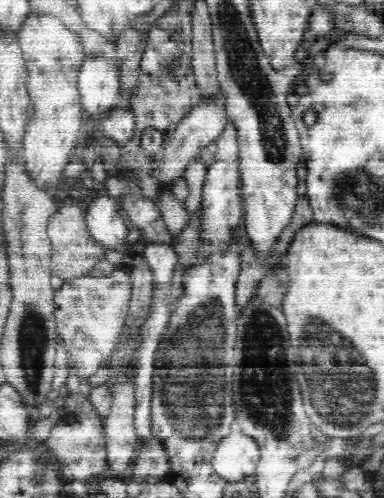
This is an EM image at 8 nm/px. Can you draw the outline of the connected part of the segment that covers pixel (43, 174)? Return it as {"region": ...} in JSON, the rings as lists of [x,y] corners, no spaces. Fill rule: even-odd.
{"region":[[[33,13],[28,15],[20,31],[17,43],[27,70],[26,88],[34,113],[27,124],[24,155],[26,167],[36,177],[40,188],[57,187],[62,179],[62,171],[70,161],[71,153],[77,146],[78,134],[82,128],[81,94],[77,78],[85,60],[90,57],[78,37],[74,26],[64,25],[52,14]]]}

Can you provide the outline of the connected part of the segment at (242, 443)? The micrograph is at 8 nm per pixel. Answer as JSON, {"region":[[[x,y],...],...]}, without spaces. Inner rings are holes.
{"region":[[[240,428],[236,430],[230,431],[213,454],[214,470],[230,481],[243,480],[244,476],[252,478],[261,457],[258,441],[242,434]]]}

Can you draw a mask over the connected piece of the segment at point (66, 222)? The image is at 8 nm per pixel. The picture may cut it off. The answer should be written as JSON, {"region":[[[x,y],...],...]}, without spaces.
{"region":[[[58,204],[56,212],[49,218],[47,227],[48,239],[51,241],[51,274],[69,280],[86,275],[92,265],[103,258],[105,249],[98,243],[86,223],[86,211],[82,204]]]}

